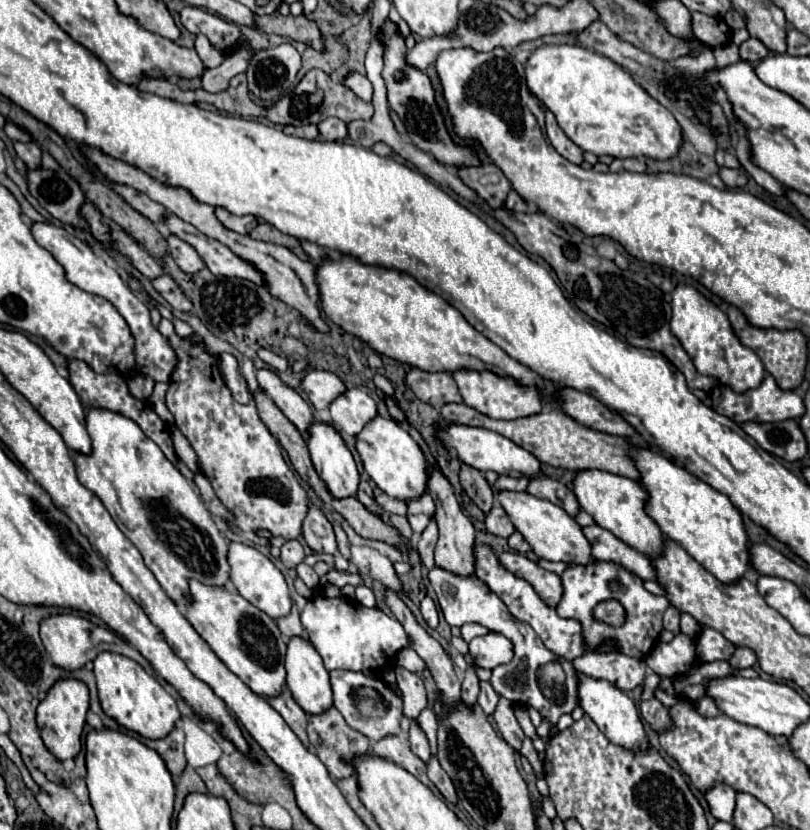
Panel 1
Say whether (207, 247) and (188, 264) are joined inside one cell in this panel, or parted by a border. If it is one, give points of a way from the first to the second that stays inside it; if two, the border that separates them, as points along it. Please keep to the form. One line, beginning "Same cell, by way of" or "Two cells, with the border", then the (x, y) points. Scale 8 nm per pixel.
Two cells, with the border (171, 234), (178, 236), (187, 244), (193, 246), (197, 254), (203, 259), (206, 267)

